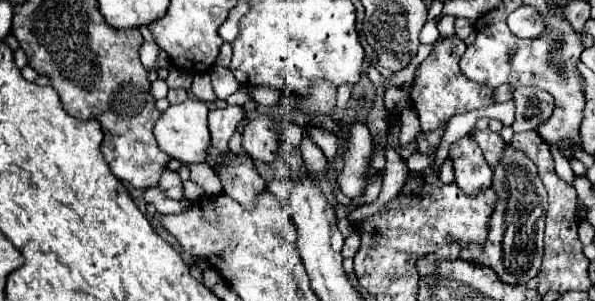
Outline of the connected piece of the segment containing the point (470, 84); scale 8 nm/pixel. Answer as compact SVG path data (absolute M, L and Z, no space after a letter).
M458 35L438 37L438 41L432 47L432 53L422 61L422 65L416 71L412 91L410 91L410 101L418 111L418 119L424 133L440 129L444 121L448 121L458 113L468 113L480 107L496 105L492 87L472 81L462 73L460 57L464 55L464 49L466 49L466 43Z

